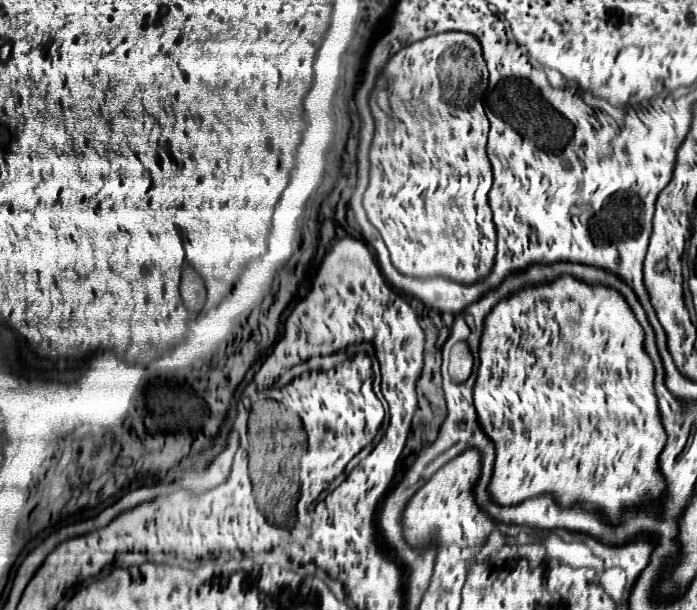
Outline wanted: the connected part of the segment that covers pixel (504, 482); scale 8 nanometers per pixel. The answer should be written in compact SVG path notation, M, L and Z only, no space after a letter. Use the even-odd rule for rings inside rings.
M558 276L552 282L544 282L538 286L524 286L518 292L510 294L508 298L500 300L490 310L490 314L484 320L484 330L480 340L480 366L478 366L478 378L472 392L474 392L474 408L476 408L478 424L480 428L484 428L484 434L494 442L494 448L496 448L494 472L488 484L492 502L500 506L516 506L528 498L550 494L560 506L572 506L580 502L584 510L598 512L602 516L602 522L612 526L618 526L622 522L624 510L630 510L630 508L658 510L662 506L666 498L666 482L664 482L664 476L660 474L658 458L666 446L668 436L660 418L658 396L654 390L656 370L642 344L644 344L644 330L636 320L628 302L624 300L624 296L610 286L586 284L574 276ZM548 380L552 380L554 386L548 386Z

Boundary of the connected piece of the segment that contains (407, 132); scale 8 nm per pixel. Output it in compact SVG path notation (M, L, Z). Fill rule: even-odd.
M434 34L396 52L382 68L378 82L382 78L388 86L412 86L412 112L392 112L388 130L388 126L382 126L382 112L374 110L376 132L368 154L370 186L364 192L368 220L384 238L391 262L402 274L416 278L444 276L472 284L488 276L496 256L496 228L488 206L488 192L492 188L492 168L486 156L488 118L480 98L488 86L482 48L472 34Z

